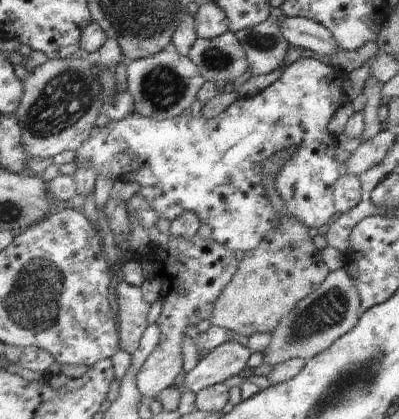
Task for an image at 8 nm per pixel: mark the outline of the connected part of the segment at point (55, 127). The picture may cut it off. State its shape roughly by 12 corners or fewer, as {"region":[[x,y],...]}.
{"region":[[92,57],[27,74],[29,157],[81,149],[105,105]]}

